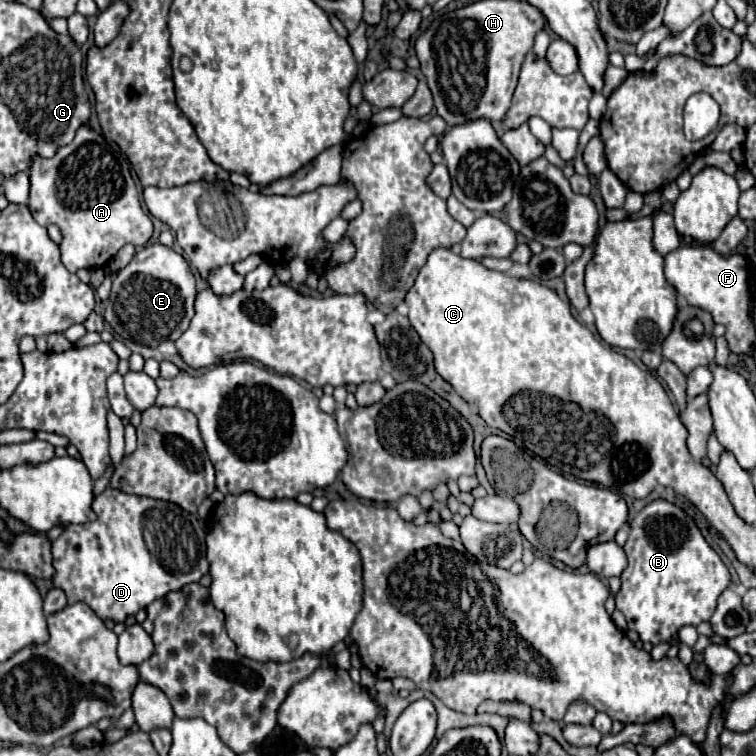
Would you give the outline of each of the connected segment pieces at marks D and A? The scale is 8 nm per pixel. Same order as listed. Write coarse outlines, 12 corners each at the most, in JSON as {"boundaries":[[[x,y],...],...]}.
{"boundaries":[[[107,487],[53,585],[123,623],[209,571],[179,505]],[[81,127],[29,169],[61,261],[105,267],[153,223],[129,161]]]}

